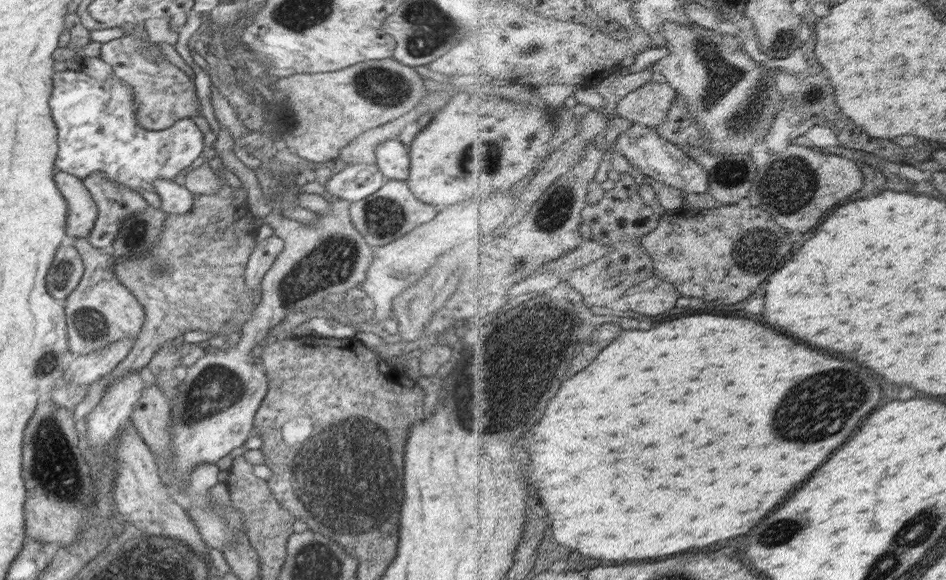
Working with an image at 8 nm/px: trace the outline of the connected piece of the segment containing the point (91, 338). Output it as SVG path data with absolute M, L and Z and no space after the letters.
M72 237L83 260L85 271L78 286L62 302L67 315L67 343L72 353L86 355L104 349L120 339L138 338L144 325L149 324L147 308L123 285L115 275L114 255L102 254L85 237Z

